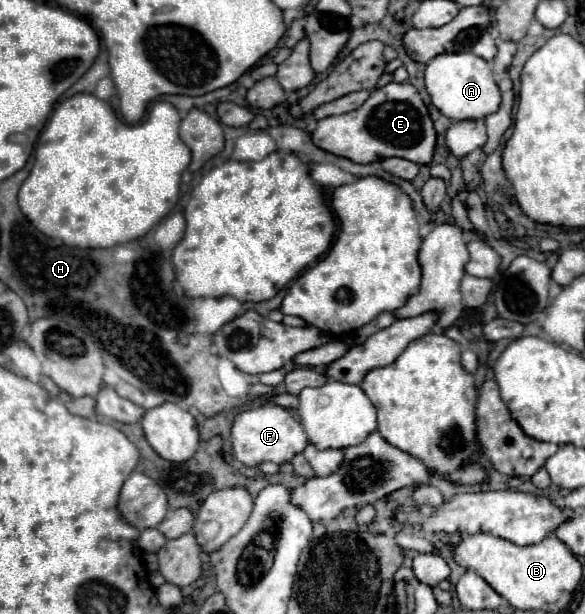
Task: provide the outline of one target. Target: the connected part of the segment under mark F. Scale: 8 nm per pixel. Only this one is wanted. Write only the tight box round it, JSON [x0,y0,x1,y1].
[230,404,308,466]

